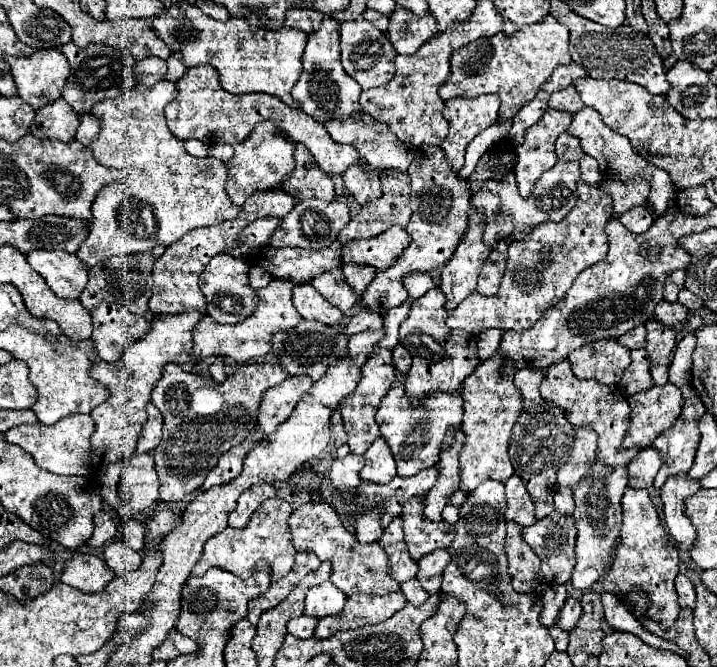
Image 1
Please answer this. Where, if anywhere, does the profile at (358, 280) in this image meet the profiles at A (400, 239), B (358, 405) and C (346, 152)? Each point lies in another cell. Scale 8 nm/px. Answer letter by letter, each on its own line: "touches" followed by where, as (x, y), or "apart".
A: touches (362, 263)
B: apart
C: apart

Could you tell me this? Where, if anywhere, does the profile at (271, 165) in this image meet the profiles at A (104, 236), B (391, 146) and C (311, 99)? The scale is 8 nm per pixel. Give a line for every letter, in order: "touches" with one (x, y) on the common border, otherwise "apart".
A: touches (225, 188)
B: apart
C: apart

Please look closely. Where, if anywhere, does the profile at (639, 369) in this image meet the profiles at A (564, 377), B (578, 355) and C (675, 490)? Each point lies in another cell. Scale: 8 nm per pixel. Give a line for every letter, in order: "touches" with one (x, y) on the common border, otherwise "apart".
A: touches (622, 389)
B: touches (627, 367)
C: apart

